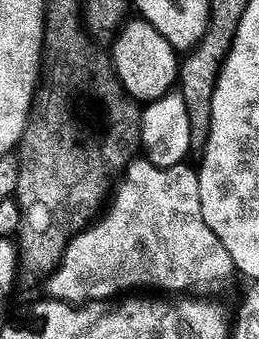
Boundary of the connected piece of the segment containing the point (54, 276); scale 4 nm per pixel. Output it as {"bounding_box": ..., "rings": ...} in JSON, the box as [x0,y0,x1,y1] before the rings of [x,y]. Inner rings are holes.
{"bounding_box":[44,156,235,304],"rings":[[[145,156],[134,157],[133,161],[125,168],[124,174],[116,179],[115,185],[111,191],[111,197],[107,205],[100,211],[99,217],[92,224],[85,227],[84,230],[77,231],[65,246],[63,256],[59,264],[44,279],[44,293],[48,297],[59,300],[60,302],[72,302],[74,304],[84,304],[86,302],[104,302],[106,300],[116,299],[126,292],[161,292],[157,290],[166,290],[169,294],[177,294],[180,290],[189,290],[192,286],[217,286],[220,282],[225,282],[229,277],[234,277],[235,271],[231,256],[227,256],[227,248],[219,244],[219,236],[207,228],[207,220],[203,220],[203,208],[199,204],[199,180],[198,171],[189,166],[161,166],[157,167],[156,161],[150,160]]]}

